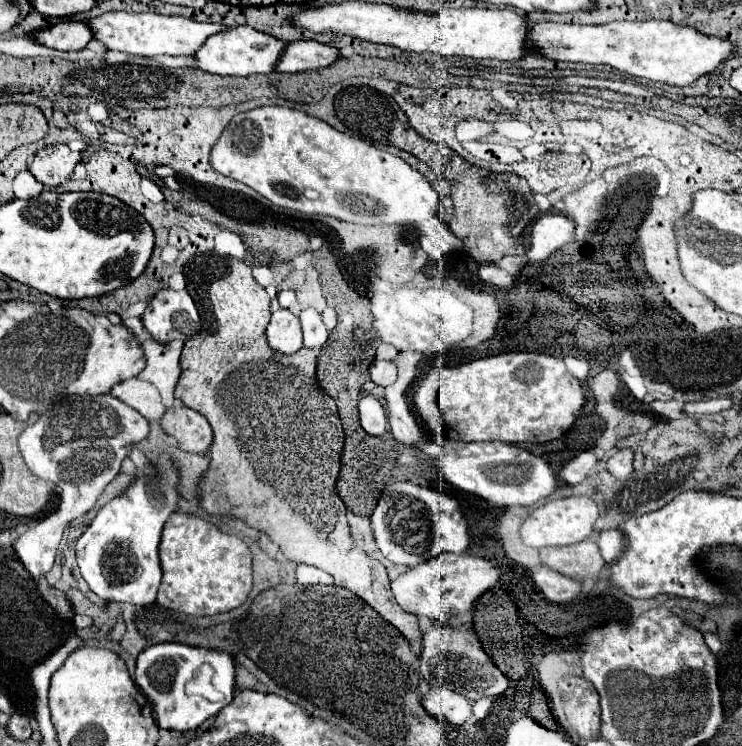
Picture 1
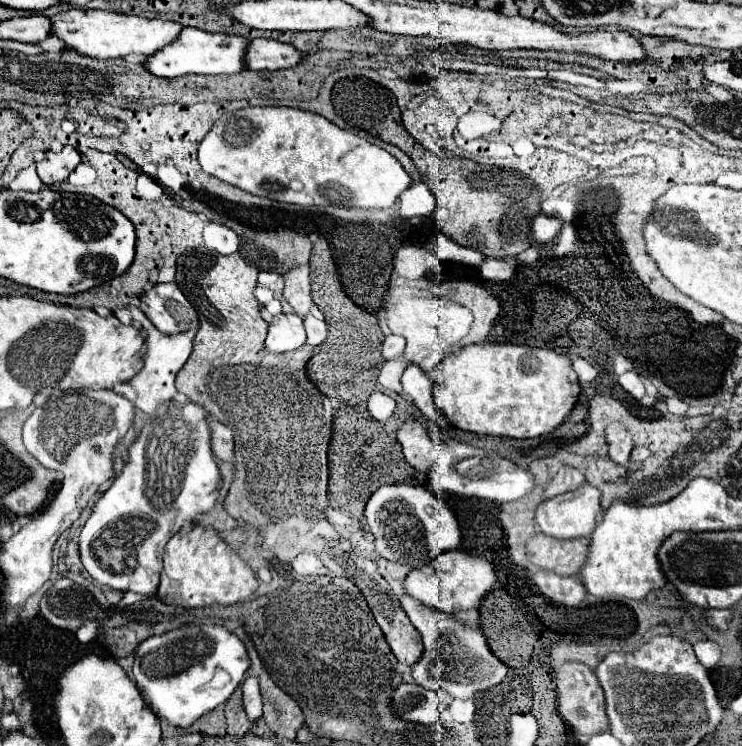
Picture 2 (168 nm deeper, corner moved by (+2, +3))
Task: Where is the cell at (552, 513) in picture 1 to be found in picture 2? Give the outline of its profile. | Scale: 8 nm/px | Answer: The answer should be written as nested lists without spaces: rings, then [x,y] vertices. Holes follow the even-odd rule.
[[[583,484],[573,492],[553,496],[553,498],[549,498],[537,506],[535,524],[539,526],[539,530],[543,534],[553,536],[553,538],[569,540],[569,538],[579,538],[579,536],[591,536],[593,528],[595,528],[595,518],[597,518],[599,508],[601,508],[599,496],[601,496],[601,492],[589,484]]]

